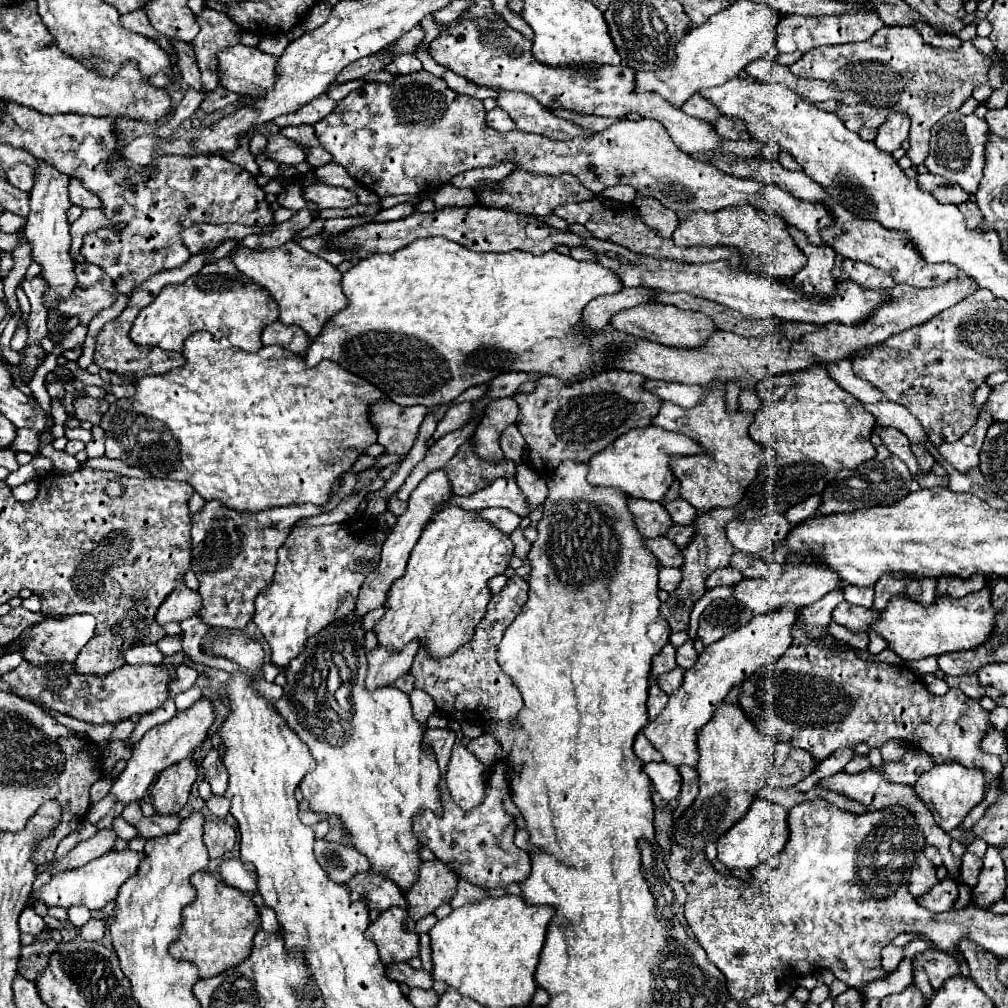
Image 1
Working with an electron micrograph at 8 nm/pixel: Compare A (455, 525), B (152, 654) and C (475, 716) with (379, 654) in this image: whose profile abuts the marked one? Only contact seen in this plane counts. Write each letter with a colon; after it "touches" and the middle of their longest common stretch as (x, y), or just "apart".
A: touches (402, 646)
B: apart
C: touches (414, 657)

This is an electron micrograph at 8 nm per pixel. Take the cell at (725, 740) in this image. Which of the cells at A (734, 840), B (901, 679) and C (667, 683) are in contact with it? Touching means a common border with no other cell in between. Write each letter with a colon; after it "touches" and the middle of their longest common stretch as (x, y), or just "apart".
A: touches (738, 820)
B: touches (753, 723)
C: apart

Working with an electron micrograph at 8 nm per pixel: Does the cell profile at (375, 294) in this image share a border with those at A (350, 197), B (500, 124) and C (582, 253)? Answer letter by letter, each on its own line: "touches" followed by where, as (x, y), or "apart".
A: apart
B: apart
C: touches (582, 260)

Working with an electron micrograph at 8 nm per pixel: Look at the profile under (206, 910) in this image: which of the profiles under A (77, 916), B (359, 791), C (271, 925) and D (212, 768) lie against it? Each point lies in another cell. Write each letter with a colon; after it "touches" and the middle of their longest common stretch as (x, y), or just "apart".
A: apart
B: apart
C: touches (258, 914)
D: apart

